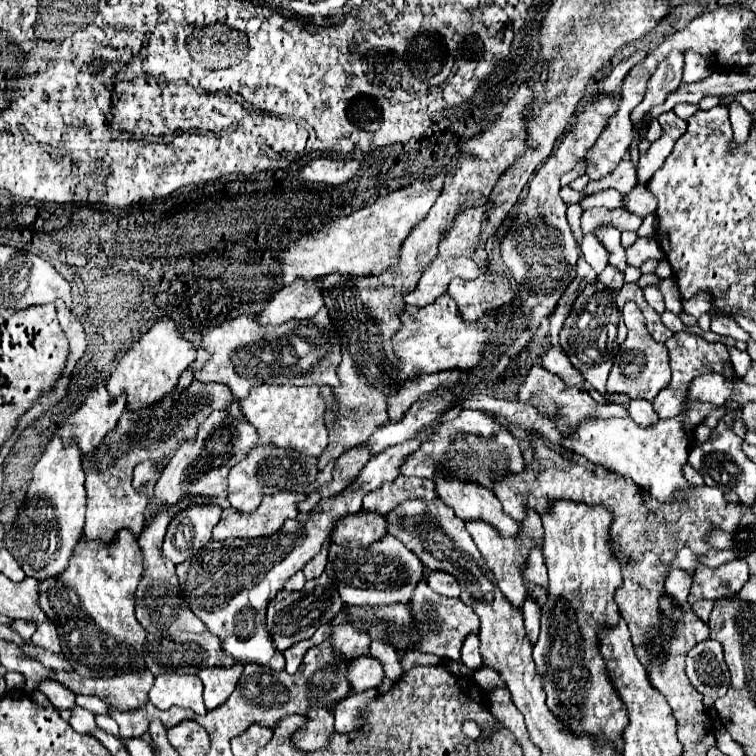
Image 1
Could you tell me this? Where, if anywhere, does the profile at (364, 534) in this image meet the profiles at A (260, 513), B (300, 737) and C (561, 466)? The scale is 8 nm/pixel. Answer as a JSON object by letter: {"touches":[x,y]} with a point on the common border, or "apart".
{"A":"apart","B":"apart","C":"apart"}

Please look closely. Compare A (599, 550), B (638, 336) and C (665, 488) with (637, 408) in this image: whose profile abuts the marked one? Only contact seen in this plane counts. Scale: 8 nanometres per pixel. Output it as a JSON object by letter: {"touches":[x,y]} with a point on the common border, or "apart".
{"A":"apart","B":{"touches":[640,398]},"C":{"touches":[643,426]}}

